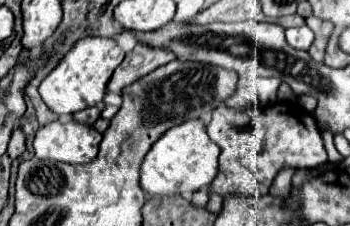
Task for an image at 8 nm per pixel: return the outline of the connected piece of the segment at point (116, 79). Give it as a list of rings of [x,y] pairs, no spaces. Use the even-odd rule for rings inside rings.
[[[137,44],[131,52],[127,52],[125,60],[113,72],[113,76],[107,84],[107,92],[121,94],[121,90],[125,86],[133,84],[135,80],[147,76],[149,72],[153,72],[155,68],[159,68],[171,60],[175,60],[173,52],[159,50],[159,48],[147,48],[145,44]]]

